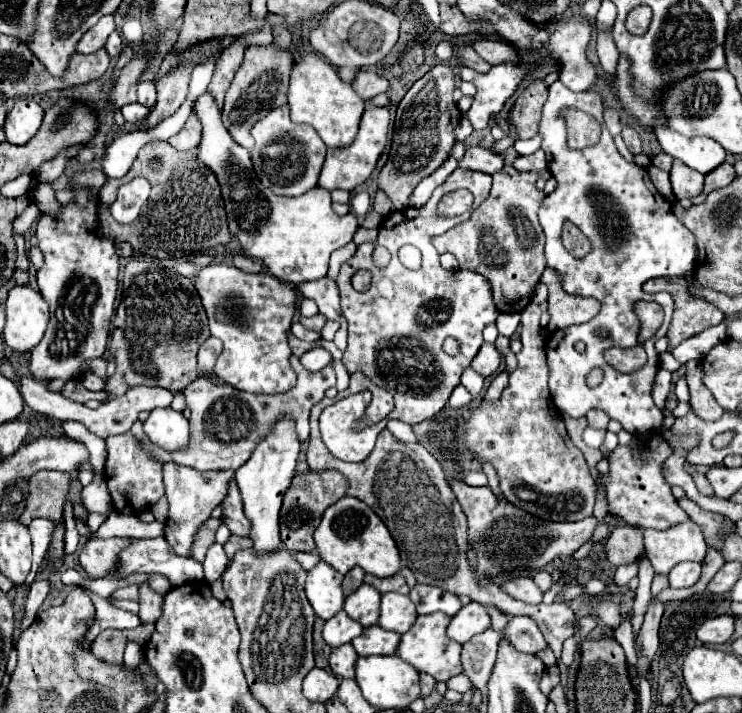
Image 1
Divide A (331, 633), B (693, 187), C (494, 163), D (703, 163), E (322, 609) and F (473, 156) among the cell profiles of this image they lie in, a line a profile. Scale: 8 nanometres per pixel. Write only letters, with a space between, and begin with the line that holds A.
A
B
C F
D
E

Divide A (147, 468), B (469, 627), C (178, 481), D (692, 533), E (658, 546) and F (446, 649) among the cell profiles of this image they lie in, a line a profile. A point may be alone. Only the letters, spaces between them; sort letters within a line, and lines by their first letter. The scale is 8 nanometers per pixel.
A
B
C
D E
F

